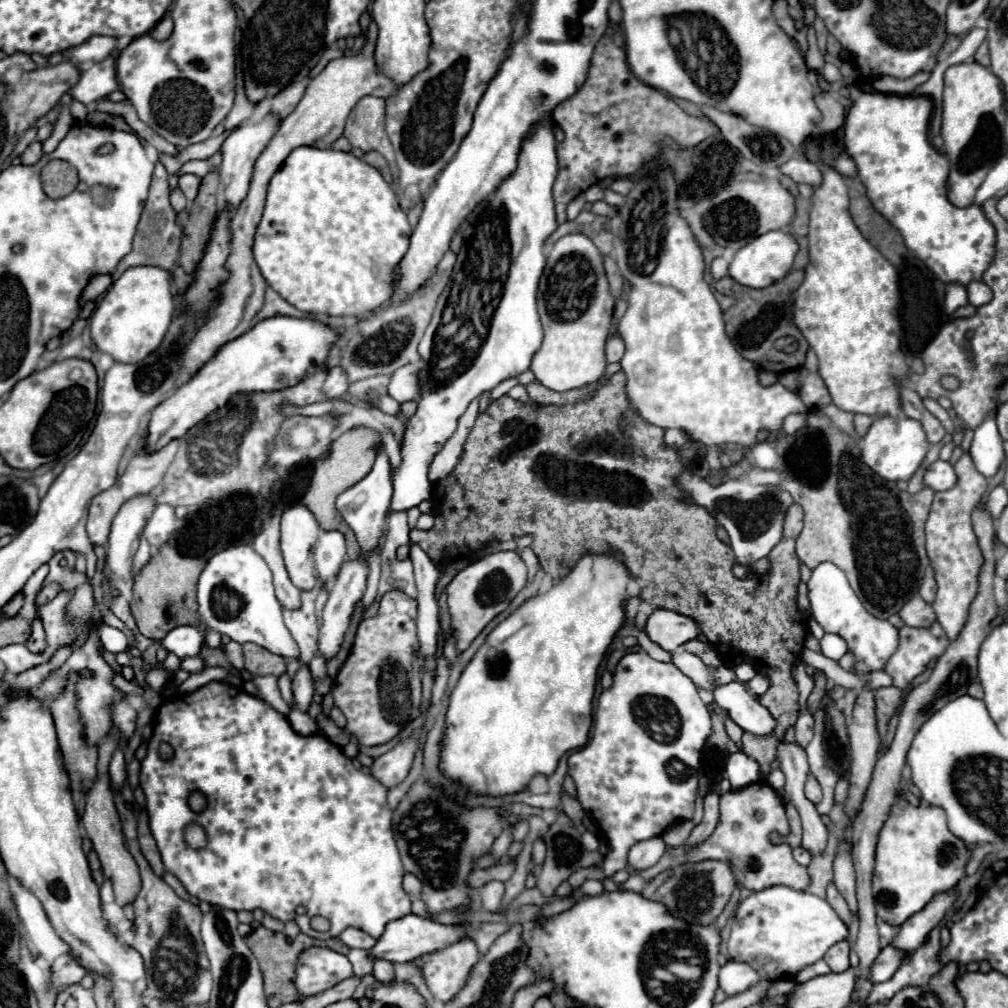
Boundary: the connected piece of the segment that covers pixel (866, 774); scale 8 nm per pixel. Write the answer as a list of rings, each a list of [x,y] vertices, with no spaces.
[[[863,688],[859,690],[857,694],[857,704],[855,704],[855,710],[853,710],[853,722],[849,724],[849,749],[850,749],[850,769],[849,769],[849,798],[847,798],[847,814],[855,816],[861,802],[863,802],[863,796],[865,796],[865,790],[869,786],[869,780],[871,780],[871,774],[873,774],[873,766],[879,758],[879,744],[881,744],[881,738],[877,734],[877,728],[875,728],[875,702],[873,702],[873,690],[869,688]]]

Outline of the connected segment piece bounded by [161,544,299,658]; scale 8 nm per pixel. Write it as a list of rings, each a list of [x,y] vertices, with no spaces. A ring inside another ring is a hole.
[[[231,544],[209,558],[207,566],[199,576],[197,600],[199,600],[199,626],[197,628],[177,626],[161,642],[175,656],[179,658],[197,656],[205,636],[205,626],[211,626],[219,634],[229,636],[239,644],[253,642],[277,656],[299,658],[299,648],[283,622],[283,608],[275,598],[271,570],[251,544]]]

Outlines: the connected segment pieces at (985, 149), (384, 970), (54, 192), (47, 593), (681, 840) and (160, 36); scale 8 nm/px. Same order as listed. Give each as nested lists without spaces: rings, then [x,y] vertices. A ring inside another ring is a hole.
[[[955,64],[945,72],[945,92],[943,92],[943,122],[941,122],[941,138],[945,142],[945,154],[951,164],[949,182],[947,182],[947,198],[957,208],[965,208],[973,204],[975,192],[985,180],[987,172],[997,164],[1003,154],[1003,126],[1005,126],[1005,100],[1001,92],[999,78],[983,68],[981,64]]]
[[[375,960],[373,964],[373,976],[381,982],[381,984],[393,984],[395,982],[395,970],[391,962],[385,960]]]
[[[49,162],[41,170],[41,182],[47,196],[59,200],[75,190],[75,180],[65,180],[65,162]]]
[[[51,584],[51,586],[41,588],[41,592],[39,592],[39,594],[37,594],[37,598],[35,598],[35,606],[37,606],[37,610],[39,610],[43,604],[51,602],[57,594],[59,594],[59,586],[57,586],[57,584]]]
[[[683,820],[683,822],[675,824],[675,826],[671,826],[671,828],[663,834],[663,840],[665,840],[665,844],[669,844],[669,846],[685,846],[685,842],[687,842],[689,834],[693,832],[693,828],[695,828],[693,820]]]
[[[165,14],[163,20],[159,20],[159,24],[157,24],[149,34],[151,34],[155,40],[165,40],[165,38],[169,38],[171,32],[173,32],[173,20],[171,20],[169,14]]]

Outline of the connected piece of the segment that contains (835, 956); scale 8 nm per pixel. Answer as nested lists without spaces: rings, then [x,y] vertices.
[[[843,940],[843,942],[837,942],[835,946],[831,946],[823,960],[831,966],[833,972],[847,970],[849,968],[849,942]]]

